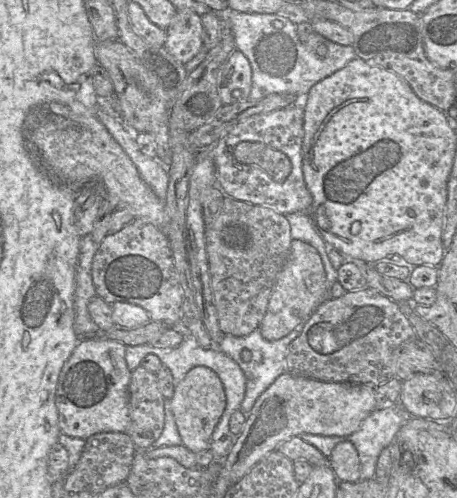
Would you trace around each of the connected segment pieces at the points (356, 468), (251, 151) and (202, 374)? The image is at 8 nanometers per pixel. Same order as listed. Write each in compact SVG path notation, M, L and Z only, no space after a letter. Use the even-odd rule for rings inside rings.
M349 441L339 443L333 449L329 465L340 482L357 482L361 478L358 452Z
M241 142L234 149L235 159L247 165L256 165L274 181L283 182L291 173L291 162L282 152L260 142Z
M193 367L175 386L170 405L182 445L195 454L209 449L212 433L226 406L226 395L219 376L209 367Z

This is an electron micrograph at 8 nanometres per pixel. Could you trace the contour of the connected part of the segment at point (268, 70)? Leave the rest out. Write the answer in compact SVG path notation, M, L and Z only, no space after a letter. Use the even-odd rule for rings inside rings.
M224 10L217 13L219 19L229 23L234 37L236 49L248 59L252 70L252 83L248 100L260 100L273 93L305 96L310 88L342 69L356 57L352 45L340 45L332 42L316 32L311 36L318 36L325 40L327 53L321 57L317 52L311 54L306 42L298 39L296 23L285 15L243 13Z

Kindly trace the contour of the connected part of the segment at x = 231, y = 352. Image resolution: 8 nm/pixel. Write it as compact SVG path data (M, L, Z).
M259 328L247 336L236 337L230 334L222 336L215 346L223 353L230 356L246 377L246 390L240 409L247 415L254 406L258 397L275 381L281 374L288 372L287 354L289 345L296 339L302 331L292 330L285 337L268 341L263 338Z

